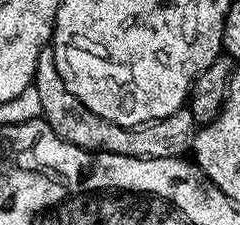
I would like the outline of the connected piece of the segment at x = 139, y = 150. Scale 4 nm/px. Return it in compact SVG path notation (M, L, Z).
M47 45L38 55L33 85L39 93L44 123L63 141L88 152L121 154L123 157L137 157L142 160L153 158L175 158L186 155L193 147L197 125L188 108L176 109L168 117L133 129L123 128L93 114L64 86L57 72L53 50Z

